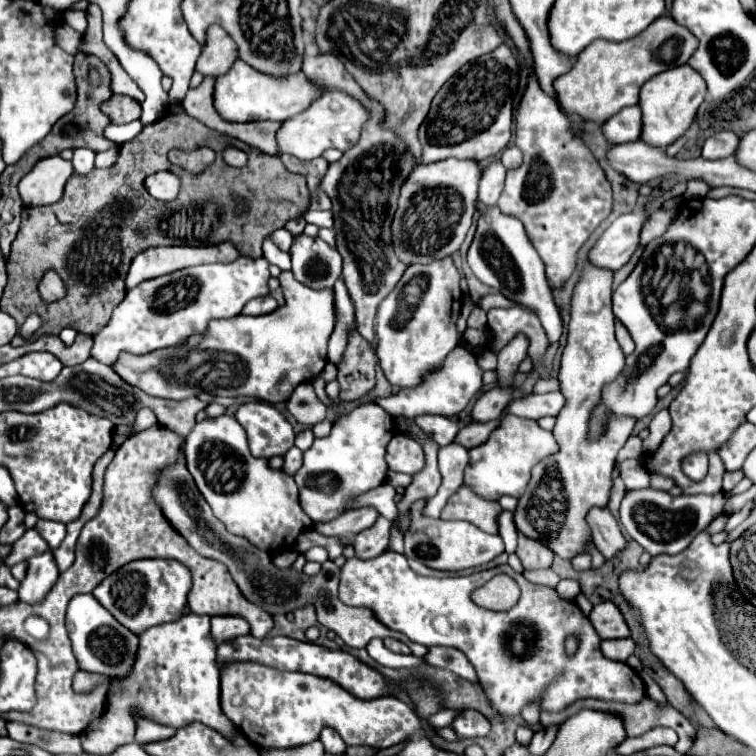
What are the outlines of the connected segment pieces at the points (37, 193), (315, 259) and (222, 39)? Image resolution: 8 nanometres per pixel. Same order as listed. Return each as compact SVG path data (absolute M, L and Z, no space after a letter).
M59 155L37 161L37 165L19 183L19 195L23 203L27 207L39 207L59 201L71 173L71 161L61 159Z
M299 233L289 249L295 279L311 289L329 289L341 277L341 255L319 237Z
M213 25L207 31L207 43L197 61L195 71L199 71L205 77L219 77L231 67L235 59L237 59L235 41L219 25Z

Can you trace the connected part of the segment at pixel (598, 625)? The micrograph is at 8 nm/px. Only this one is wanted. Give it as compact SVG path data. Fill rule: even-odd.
M611 601L595 605L593 611L589 613L589 621L601 639L625 639L625 637L629 637L629 627L627 627L621 611Z

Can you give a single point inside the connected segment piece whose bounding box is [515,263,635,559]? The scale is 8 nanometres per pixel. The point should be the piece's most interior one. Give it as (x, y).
(565, 486)

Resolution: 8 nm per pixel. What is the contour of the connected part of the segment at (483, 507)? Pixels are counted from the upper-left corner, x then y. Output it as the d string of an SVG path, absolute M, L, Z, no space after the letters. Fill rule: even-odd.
M461 485L459 491L449 499L441 511L441 519L461 519L469 521L489 535L497 535L497 513L501 511L497 501L487 501L477 497L469 487Z

